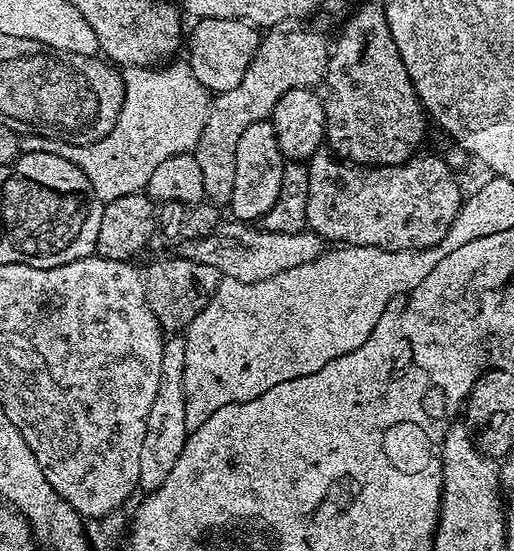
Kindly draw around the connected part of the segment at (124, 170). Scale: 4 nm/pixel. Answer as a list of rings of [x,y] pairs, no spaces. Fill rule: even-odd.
[[[168,63],[163,67],[145,67],[129,65],[123,70],[124,102],[122,111],[114,123],[114,127],[102,139],[89,145],[71,145],[65,141],[55,141],[49,137],[21,136],[20,148],[24,153],[45,153],[58,155],[70,163],[74,163],[90,179],[90,187],[94,187],[94,195],[102,202],[122,199],[122,195],[130,195],[147,190],[150,175],[166,159],[179,153],[192,153],[202,133],[202,127],[208,118],[210,94],[202,83],[194,76],[194,71],[187,63]]]

